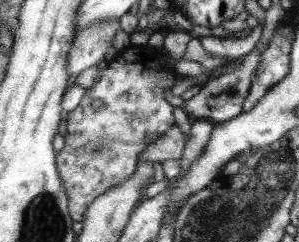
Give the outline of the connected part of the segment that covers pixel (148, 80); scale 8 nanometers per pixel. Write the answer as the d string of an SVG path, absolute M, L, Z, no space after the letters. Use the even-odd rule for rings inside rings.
M130 44L117 52L117 56L107 62L103 75L93 88L86 89L81 102L75 110L68 113L67 135L64 137L64 147L57 153L59 174L68 195L68 209L72 218L81 225L87 210L97 196L124 184L125 180L133 176L140 164L140 154L149 145L152 145L169 128L176 124L175 108L165 98L165 88L183 79L174 68L167 64L164 50L147 48L147 45L137 46ZM93 100L103 102L99 109L93 107Z

